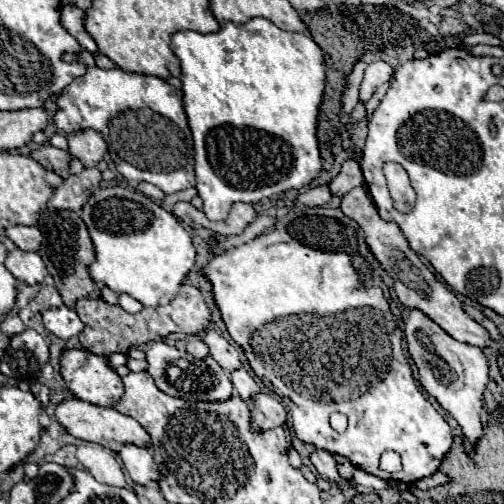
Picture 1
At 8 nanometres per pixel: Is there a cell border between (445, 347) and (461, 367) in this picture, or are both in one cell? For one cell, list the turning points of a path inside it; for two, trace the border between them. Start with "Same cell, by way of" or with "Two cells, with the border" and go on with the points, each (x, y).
Same cell, by way of (451, 358)

